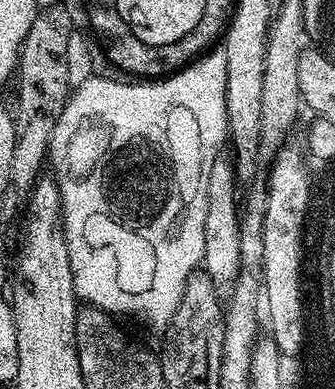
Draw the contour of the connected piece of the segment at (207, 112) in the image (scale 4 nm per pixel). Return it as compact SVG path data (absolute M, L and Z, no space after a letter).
M207 51L197 59L169 76L150 78L145 82L127 82L122 80L105 80L101 74L95 74L71 91L60 122L52 130L50 139L49 163L54 163L58 189L62 195L62 224L66 227L68 258L72 266L74 294L79 301L103 312L119 314L131 312L134 316L146 316L152 327L165 329L172 322L180 302L184 298L184 288L193 272L199 271L204 258L204 217L208 215L208 174L220 158L218 152L228 140L226 130L226 54L225 51Z

